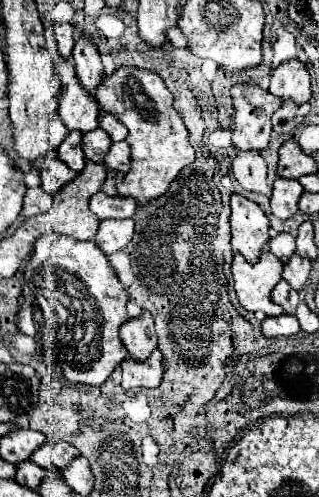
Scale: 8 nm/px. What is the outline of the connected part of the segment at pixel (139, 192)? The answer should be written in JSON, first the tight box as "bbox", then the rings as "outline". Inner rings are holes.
{"bbox":[93,67,195,203],"outline":[[[119,67],[111,75],[103,75],[93,95],[107,113],[115,115],[129,129],[125,141],[131,147],[131,167],[123,183],[117,185],[119,195],[131,195],[135,201],[145,203],[167,193],[177,173],[195,161],[195,149],[189,143],[189,131],[181,115],[173,109],[173,93],[163,79],[153,71]]]}

